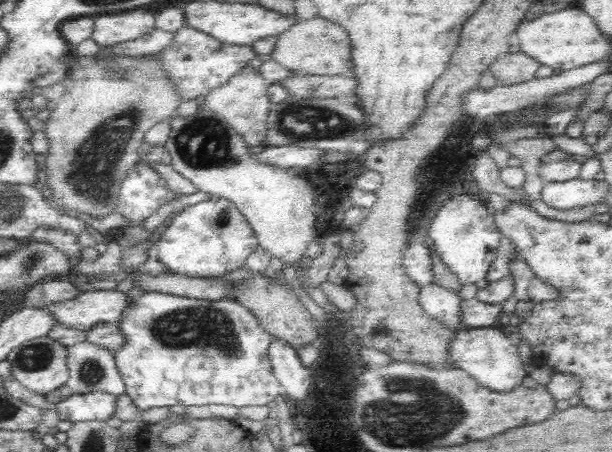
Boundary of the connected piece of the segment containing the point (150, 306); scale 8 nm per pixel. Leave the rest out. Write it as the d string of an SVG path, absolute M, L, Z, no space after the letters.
M146 292L134 303L131 303L128 309L125 309L124 317L118 324L118 327L124 333L126 341L118 351L114 352L117 369L119 369L119 373L125 382L126 396L129 396L142 412L150 408L176 405L190 407L217 404L236 406L240 410L247 406L259 406L263 408L269 407L275 398L284 393L284 388L281 387L281 384L279 384L277 378L274 376L269 358L269 347L273 340L272 336L261 328L256 316L253 316L253 313L249 312L248 308L242 307L241 304L237 304L235 301L225 298L216 301L197 300L189 297L173 296L164 292Z

